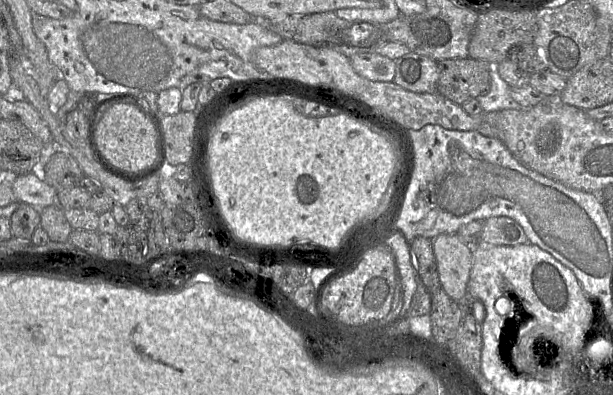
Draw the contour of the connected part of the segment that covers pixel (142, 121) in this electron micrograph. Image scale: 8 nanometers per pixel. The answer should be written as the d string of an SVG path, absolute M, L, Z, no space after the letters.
M119 102L106 109L96 125L95 141L103 156L124 171L146 169L156 158L154 126L142 112L130 103Z

